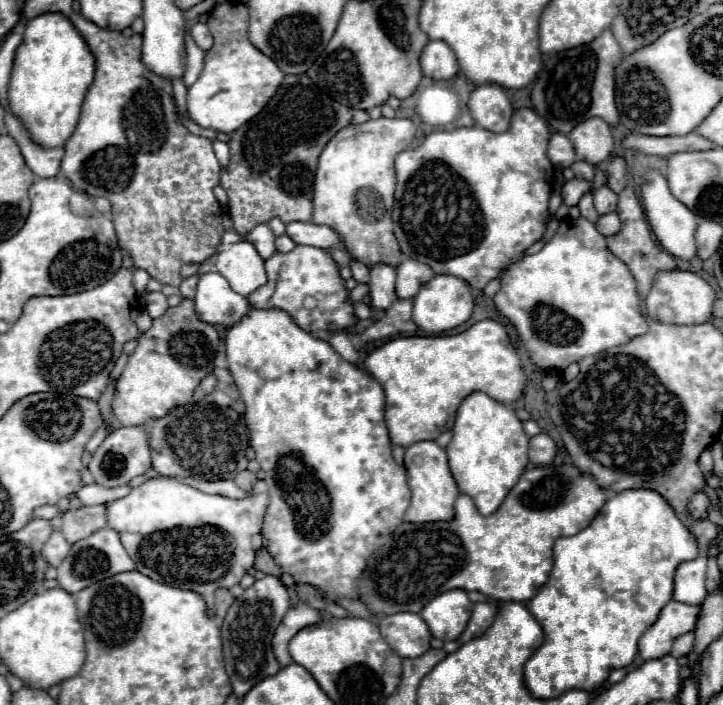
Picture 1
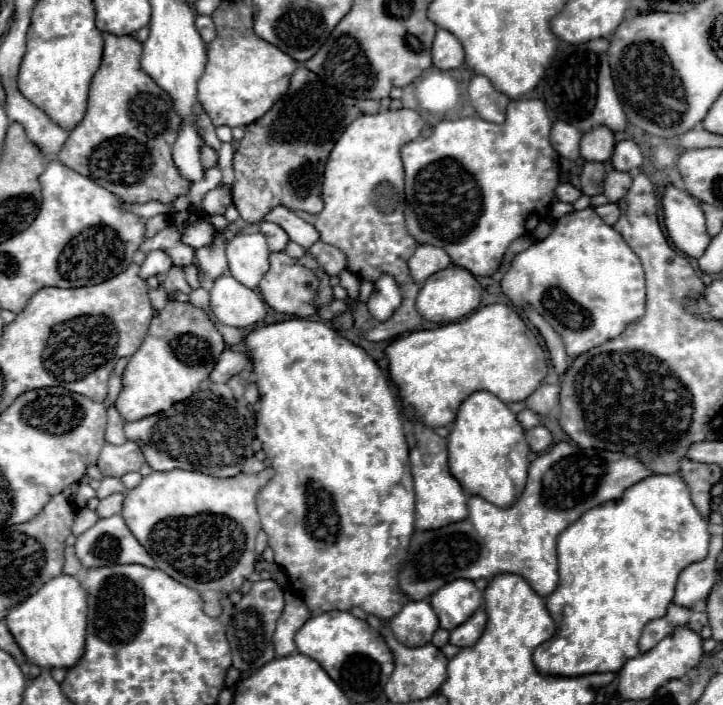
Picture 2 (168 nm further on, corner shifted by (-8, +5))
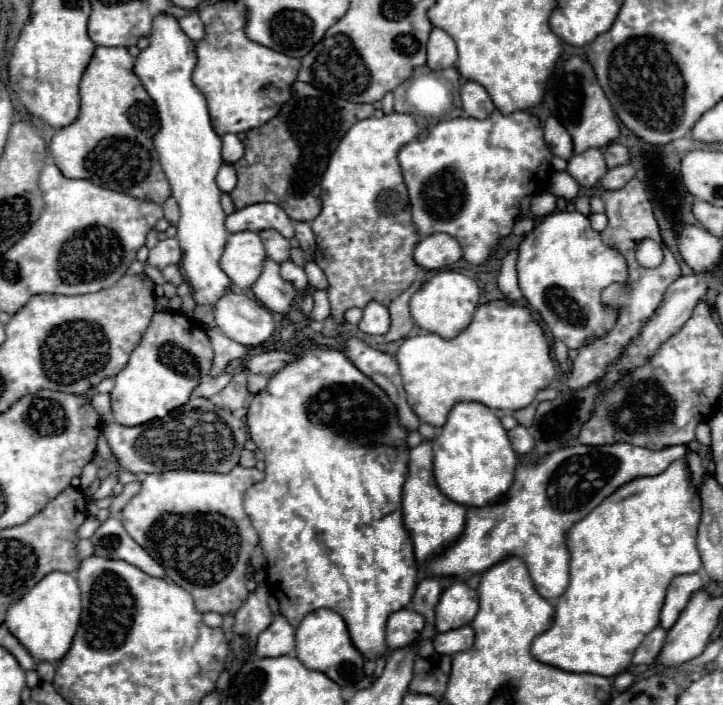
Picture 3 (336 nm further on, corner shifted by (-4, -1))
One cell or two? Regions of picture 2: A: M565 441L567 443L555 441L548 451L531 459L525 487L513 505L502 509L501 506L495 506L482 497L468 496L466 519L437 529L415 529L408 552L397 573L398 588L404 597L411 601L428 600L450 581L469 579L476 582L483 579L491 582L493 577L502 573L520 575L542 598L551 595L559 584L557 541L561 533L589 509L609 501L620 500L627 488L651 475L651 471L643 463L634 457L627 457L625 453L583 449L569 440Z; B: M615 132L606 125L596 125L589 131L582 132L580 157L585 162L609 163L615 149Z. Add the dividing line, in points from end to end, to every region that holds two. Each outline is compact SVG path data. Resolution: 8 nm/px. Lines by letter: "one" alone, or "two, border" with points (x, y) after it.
A: one
B: one

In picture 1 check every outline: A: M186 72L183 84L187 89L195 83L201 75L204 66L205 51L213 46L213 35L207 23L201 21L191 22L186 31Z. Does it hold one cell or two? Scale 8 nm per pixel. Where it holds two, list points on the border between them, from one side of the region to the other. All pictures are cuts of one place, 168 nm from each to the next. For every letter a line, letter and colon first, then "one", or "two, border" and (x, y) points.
A: two, border (189, 30), (191, 38), (204, 51)

